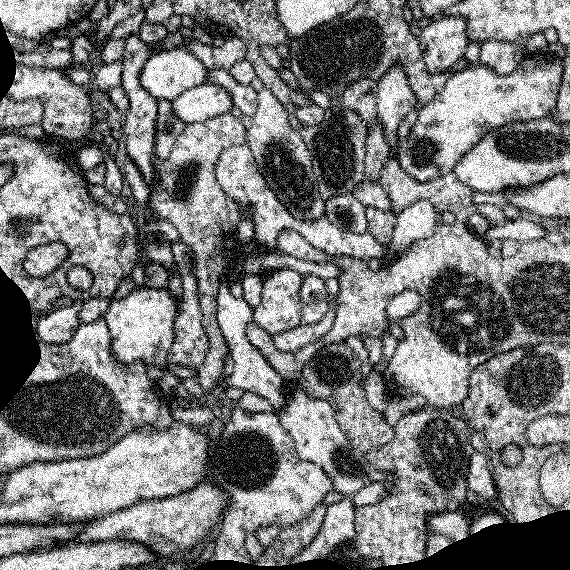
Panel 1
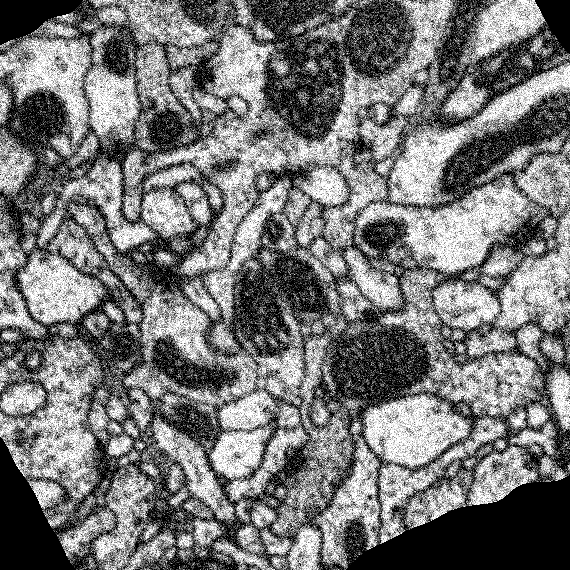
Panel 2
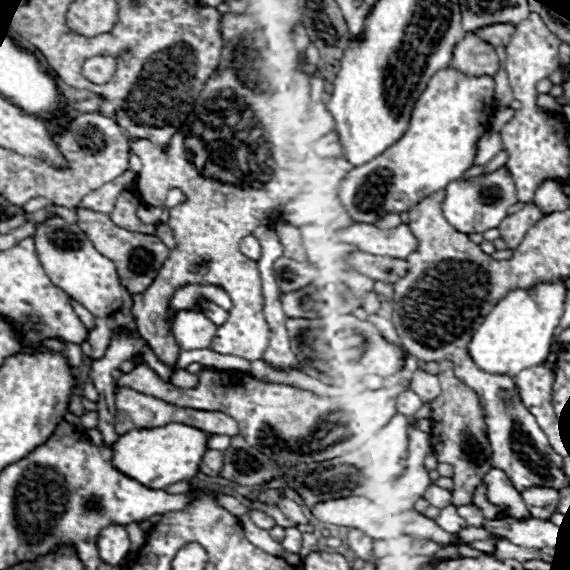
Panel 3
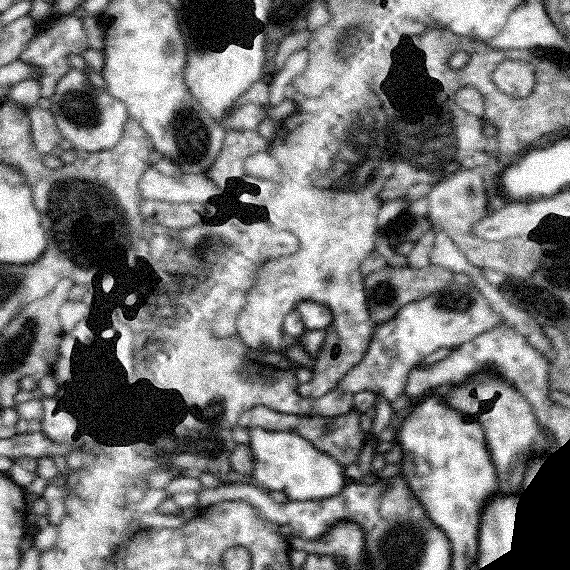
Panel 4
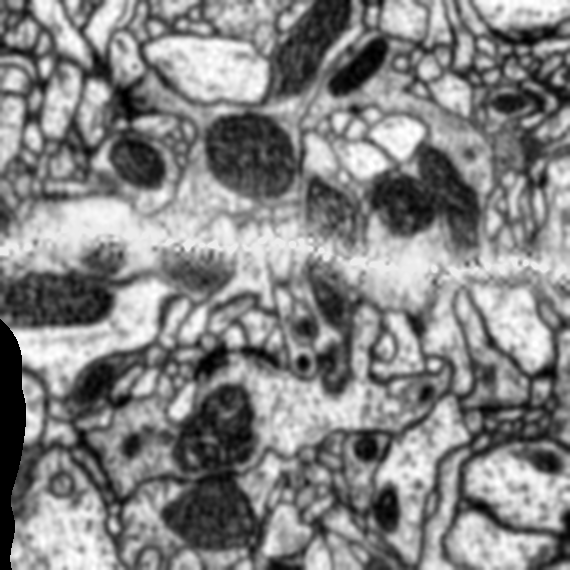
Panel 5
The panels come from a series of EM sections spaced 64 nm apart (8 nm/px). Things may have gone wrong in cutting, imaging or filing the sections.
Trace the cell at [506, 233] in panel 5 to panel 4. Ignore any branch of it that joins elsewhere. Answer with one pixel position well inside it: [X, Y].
[192, 485]

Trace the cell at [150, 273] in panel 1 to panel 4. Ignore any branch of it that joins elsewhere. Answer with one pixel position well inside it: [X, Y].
[242, 462]

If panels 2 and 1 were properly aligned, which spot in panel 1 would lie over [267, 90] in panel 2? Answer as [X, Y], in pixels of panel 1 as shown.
[435, 332]

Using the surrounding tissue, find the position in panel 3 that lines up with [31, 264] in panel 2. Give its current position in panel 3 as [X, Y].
[113, 451]

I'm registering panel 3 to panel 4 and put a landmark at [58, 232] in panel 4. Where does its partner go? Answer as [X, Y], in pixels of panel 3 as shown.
[469, 319]

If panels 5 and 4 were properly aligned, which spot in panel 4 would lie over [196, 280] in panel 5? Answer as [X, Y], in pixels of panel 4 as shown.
[203, 129]

